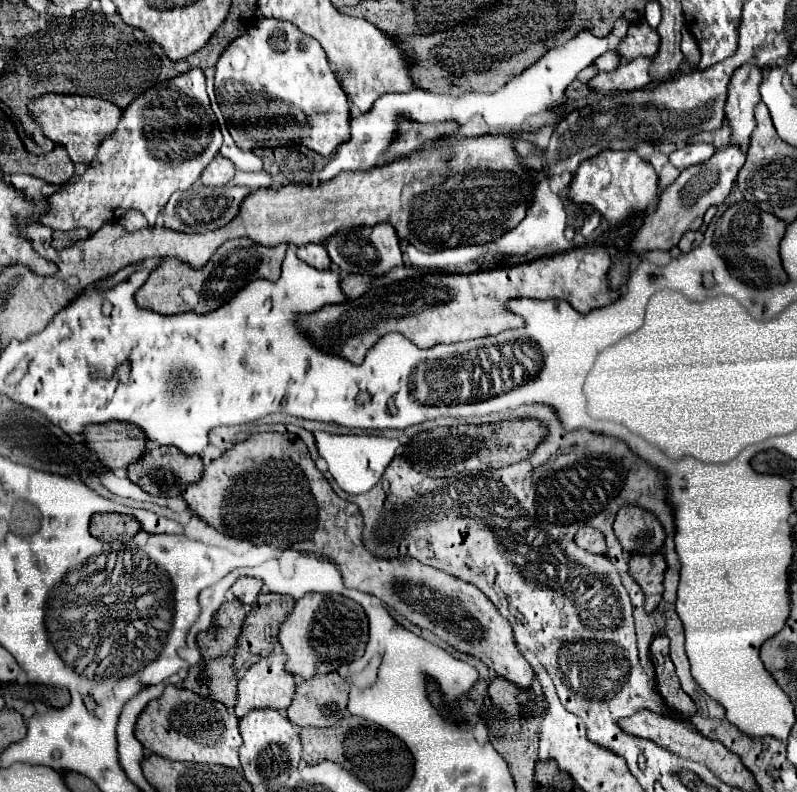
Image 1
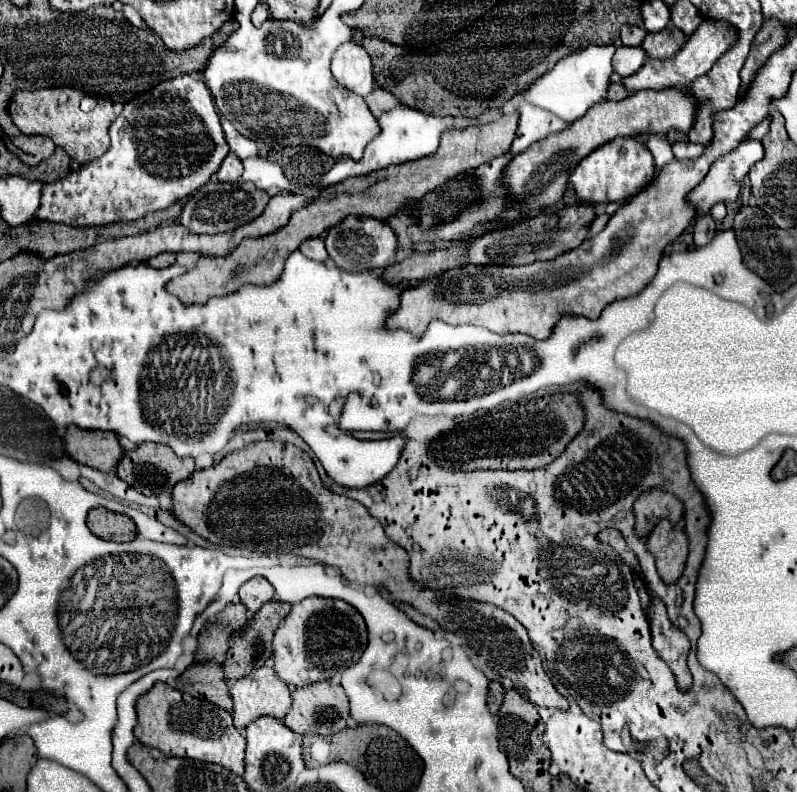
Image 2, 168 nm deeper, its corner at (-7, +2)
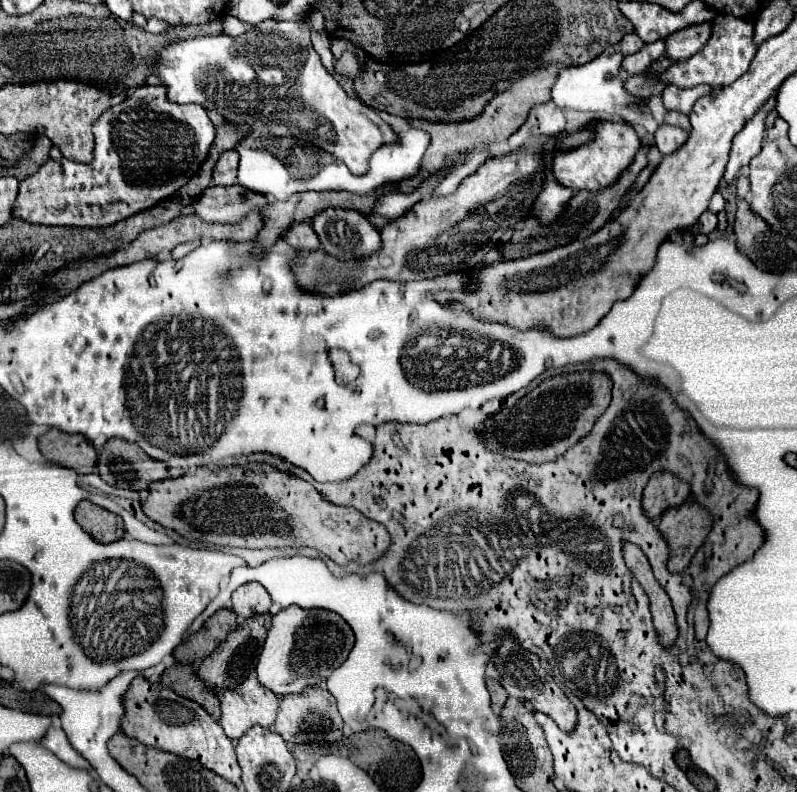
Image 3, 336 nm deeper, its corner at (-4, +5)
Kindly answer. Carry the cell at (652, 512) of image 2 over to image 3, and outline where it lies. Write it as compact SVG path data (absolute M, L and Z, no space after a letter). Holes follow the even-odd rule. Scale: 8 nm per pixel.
M657 472L649 478L643 490L643 512L655 520L667 506L679 506L689 498L689 486L669 472Z

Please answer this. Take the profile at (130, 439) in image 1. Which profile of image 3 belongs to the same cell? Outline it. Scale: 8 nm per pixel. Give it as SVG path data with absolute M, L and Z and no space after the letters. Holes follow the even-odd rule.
M51 428L39 438L39 450L53 464L73 468L79 474L95 472L97 450L83 434L67 434Z

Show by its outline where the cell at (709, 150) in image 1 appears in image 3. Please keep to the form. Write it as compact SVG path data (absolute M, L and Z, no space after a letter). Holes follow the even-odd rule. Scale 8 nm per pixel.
M661 124L659 130L655 132L655 144L659 148L661 154L671 154L675 150L679 150L685 142L687 142L689 134L677 126L667 126Z

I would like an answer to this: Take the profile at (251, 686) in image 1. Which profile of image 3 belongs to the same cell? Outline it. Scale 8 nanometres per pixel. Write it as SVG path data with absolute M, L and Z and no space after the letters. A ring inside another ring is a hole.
M255 676L247 678L235 690L219 694L221 726L231 740L241 738L251 726L273 726L279 708L279 696L263 690Z

